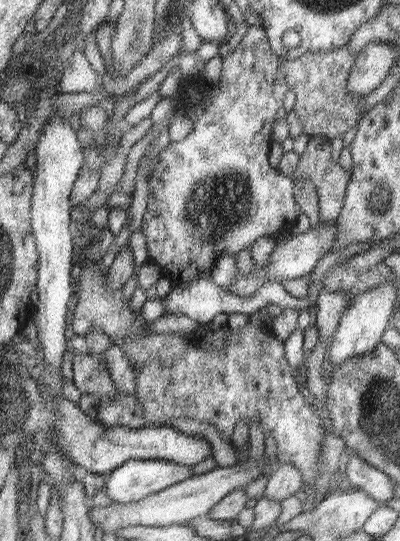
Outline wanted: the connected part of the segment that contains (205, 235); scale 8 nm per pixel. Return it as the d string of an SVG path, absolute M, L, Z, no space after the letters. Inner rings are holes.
M256 24L256 26L249 27L242 41L228 56L226 67L222 72L222 79L218 83L210 84L204 79L193 83L184 79L182 86L177 92L181 95L180 104L182 104L182 111L194 122L193 130L189 133L191 140L181 142L181 152L179 152L179 156L183 156L183 160L181 160L181 158L177 160L177 152L171 151L173 158L171 158L171 162L167 162L169 168L163 168L161 164L157 164L157 168L155 168L155 172L153 172L153 176L151 176L150 206L147 207L145 211L145 219L142 223L144 230L143 234L145 234L145 238L147 238L149 257L157 263L161 275L166 276L173 281L172 292L177 288L187 288L189 285L209 279L211 269L215 267L215 263L217 263L221 257L225 257L226 255L237 256L243 250L250 250L253 244L255 244L261 236L275 238L277 232L279 232L281 226L283 226L283 218L285 218L285 220L296 220L296 218L299 218L299 215L302 213L299 212L299 207L297 207L297 202L295 202L295 192L293 192L293 188L295 188L296 180L300 180L298 181L299 185L299 182L302 180L300 178L310 178L317 186L320 221L323 221L324 223L335 223L340 217L341 211L344 207L344 200L348 193L348 186L352 179L352 171L345 170L343 166L340 166L339 163L333 162L331 159L331 138L321 136L308 137L306 146L301 155L299 155L299 164L297 164L297 170L294 176L285 176L280 169L273 168L273 166L269 164L269 144L271 144L271 137L274 132L273 124L275 124L275 120L277 120L277 112L283 108L283 102L285 102L287 92L291 91L286 74L283 72L285 61L287 61L287 58L282 58L278 54L275 54L275 51L269 43L267 31L264 29L263 25L258 26L258 24ZM185 156L191 156L191 158L195 156L195 160L191 160L191 164L185 164Z

